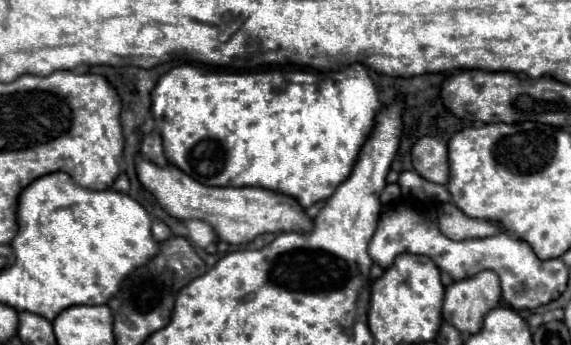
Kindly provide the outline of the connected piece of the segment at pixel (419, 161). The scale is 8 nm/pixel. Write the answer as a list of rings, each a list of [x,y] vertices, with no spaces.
[[[420,138],[412,148],[412,164],[422,178],[442,186],[448,184],[448,150],[440,138]]]

